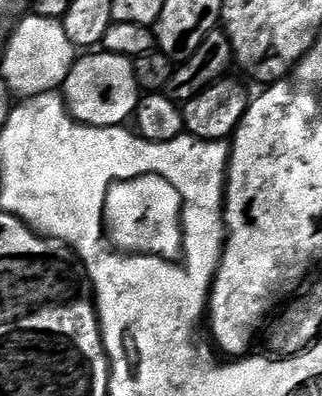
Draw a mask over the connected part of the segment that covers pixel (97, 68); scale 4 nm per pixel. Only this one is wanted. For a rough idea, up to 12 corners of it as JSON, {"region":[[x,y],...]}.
{"region":[[80,56],[61,90],[81,125],[122,126],[141,90],[130,57]]}

